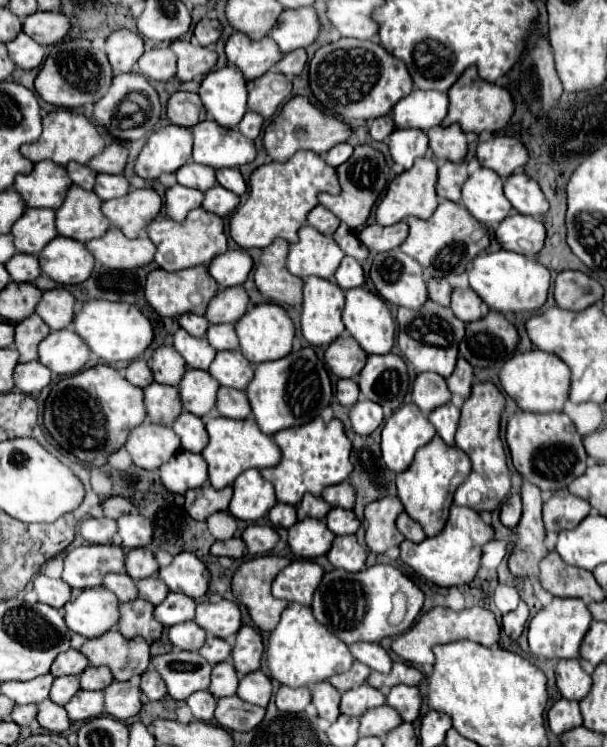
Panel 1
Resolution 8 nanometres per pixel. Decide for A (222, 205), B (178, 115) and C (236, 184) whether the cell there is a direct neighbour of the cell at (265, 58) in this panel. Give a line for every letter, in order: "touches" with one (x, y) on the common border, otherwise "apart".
A: apart
B: apart
C: apart

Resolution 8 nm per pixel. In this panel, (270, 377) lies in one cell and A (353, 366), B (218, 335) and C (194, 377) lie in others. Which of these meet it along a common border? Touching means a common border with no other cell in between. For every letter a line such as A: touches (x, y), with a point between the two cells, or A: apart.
A: touches (326, 366)
B: apart
C: apart

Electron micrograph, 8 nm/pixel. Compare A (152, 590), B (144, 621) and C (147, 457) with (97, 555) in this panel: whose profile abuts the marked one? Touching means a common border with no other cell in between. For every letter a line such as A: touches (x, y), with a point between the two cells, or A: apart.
A: apart
B: apart
C: apart

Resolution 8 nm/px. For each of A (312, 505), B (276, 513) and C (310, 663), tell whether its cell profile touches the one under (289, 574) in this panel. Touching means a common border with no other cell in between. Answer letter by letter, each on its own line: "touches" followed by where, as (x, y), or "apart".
A: apart
B: apart
C: touches (300, 603)

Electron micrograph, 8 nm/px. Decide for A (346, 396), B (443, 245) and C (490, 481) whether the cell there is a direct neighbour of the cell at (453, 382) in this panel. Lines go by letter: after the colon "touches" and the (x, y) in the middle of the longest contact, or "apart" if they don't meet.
A: apart
B: apart
C: touches (470, 392)

